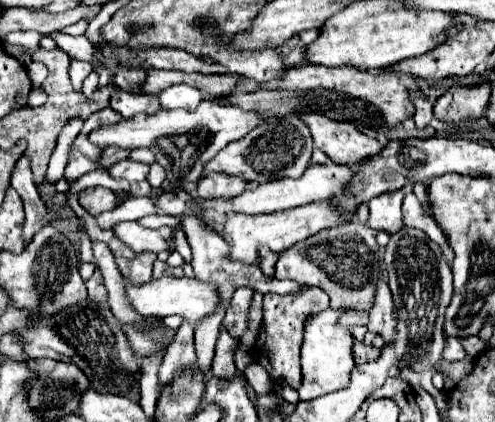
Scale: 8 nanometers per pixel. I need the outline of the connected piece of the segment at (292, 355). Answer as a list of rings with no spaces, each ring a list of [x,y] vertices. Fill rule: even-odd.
[[[306,287],[292,295],[266,293],[264,295],[264,321],[262,331],[254,345],[254,355],[272,379],[286,379],[294,389],[300,387],[300,343],[304,333],[304,319],[328,309],[328,295],[318,287]]]

